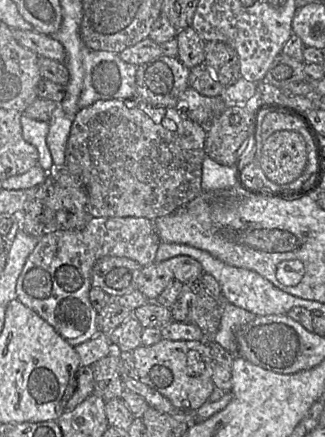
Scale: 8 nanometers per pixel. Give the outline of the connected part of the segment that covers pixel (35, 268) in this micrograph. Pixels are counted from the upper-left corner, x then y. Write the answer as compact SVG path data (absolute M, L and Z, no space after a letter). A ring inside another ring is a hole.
M93 217L82 230L56 230L42 235L18 277L16 296L21 303L48 322L73 347L97 332L97 312L89 300L91 272L95 262L105 256L127 257L144 267L155 262L160 244L153 221L143 217Z

